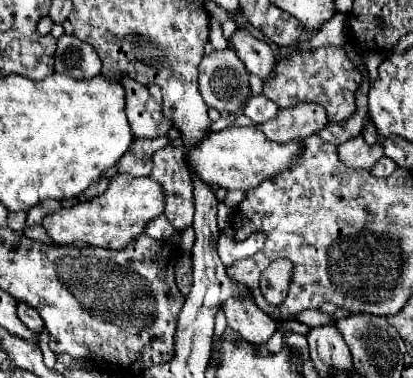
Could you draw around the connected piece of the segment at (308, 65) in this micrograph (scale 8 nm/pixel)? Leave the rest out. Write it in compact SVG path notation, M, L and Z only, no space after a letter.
M323 46L314 51L294 51L283 58L269 80L263 84L263 96L279 108L289 108L299 102L315 102L327 110L331 124L341 124L355 114L355 90L363 80L363 72L349 60L343 46Z

